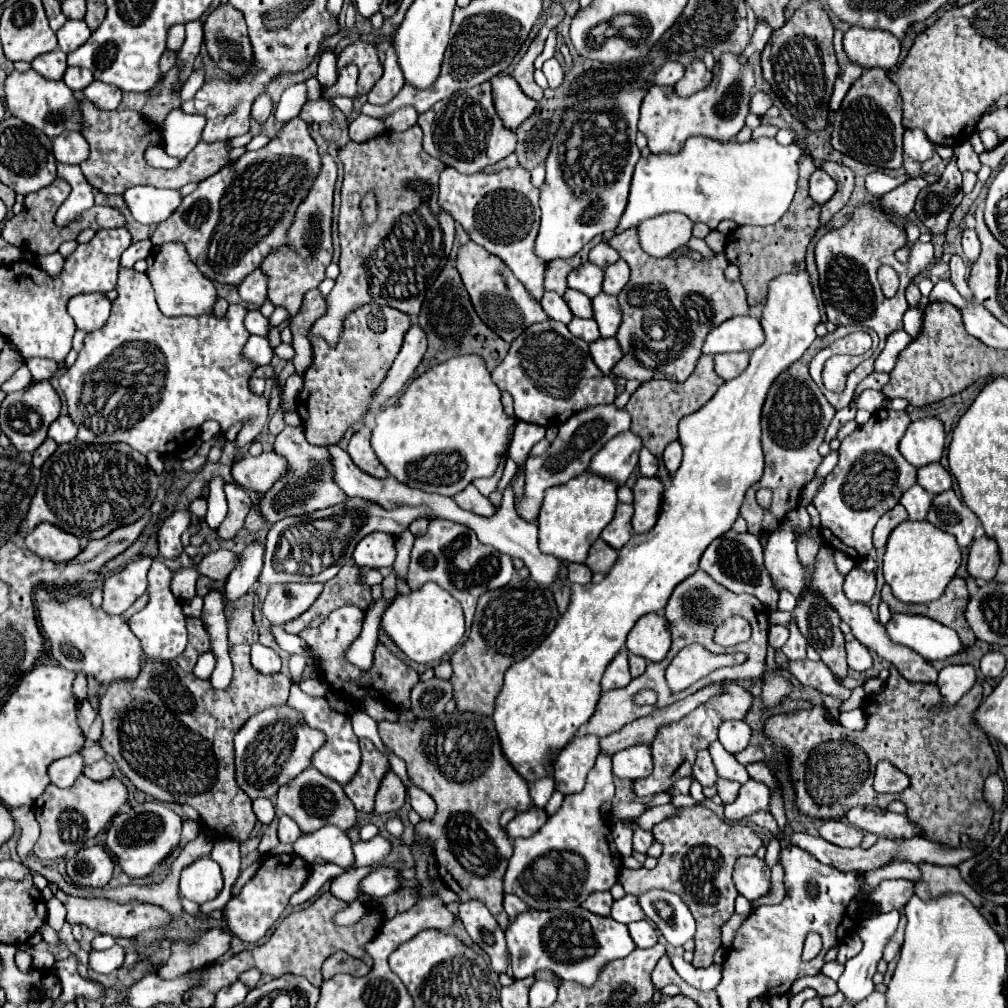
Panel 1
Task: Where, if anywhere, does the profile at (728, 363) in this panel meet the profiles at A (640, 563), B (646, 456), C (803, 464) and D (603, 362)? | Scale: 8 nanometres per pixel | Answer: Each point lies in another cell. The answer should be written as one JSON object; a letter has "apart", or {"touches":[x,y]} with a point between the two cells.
{"A":{"touches":[742,371]},"B":"apart","C":"apart","D":"apart"}

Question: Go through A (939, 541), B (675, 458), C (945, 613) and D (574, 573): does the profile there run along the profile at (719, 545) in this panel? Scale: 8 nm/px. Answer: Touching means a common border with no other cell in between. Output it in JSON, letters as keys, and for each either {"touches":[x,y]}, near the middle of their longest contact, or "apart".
{"A":"apart","B":"apart","C":"apart","D":"apart"}

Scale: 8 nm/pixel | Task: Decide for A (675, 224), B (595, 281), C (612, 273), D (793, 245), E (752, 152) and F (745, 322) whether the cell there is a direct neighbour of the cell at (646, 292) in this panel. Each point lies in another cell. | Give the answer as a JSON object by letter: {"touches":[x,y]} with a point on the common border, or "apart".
{"A":{"touches":[643,249]},"B":"apart","C":{"touches":[629,276]},"D":{"touches":[745,293]},"E":{"touches":[625,229]},"F":{"touches":[719,325]}}

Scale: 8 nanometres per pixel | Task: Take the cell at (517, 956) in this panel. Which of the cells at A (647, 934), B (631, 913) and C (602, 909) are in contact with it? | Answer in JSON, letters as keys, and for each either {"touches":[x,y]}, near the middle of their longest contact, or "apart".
{"A":{"touches":[631,936]},"B":{"touches":[617,920]},"C":{"touches":[594,913]}}

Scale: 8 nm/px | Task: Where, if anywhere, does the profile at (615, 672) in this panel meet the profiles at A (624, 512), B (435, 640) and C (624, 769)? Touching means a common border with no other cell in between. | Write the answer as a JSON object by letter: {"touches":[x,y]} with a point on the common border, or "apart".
{"A":"apart","B":"apart","C":"apart"}

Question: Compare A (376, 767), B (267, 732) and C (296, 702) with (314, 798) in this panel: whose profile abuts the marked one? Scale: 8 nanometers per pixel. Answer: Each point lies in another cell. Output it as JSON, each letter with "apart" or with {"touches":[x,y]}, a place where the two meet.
{"A":{"touches":[350,800]},"B":{"touches":[290,781]},"C":{"touches":[326,775]}}

